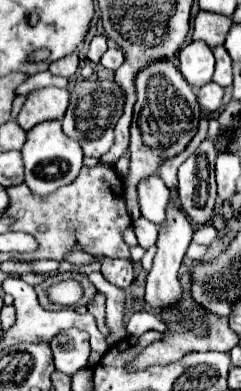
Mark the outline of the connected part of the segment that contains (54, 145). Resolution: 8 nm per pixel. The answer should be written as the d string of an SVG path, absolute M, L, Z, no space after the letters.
M48 120L38 124L26 134L26 144L22 148L24 156L24 184L36 196L48 196L56 188L70 184L82 168L82 148L76 140L70 140L60 126L60 120Z

